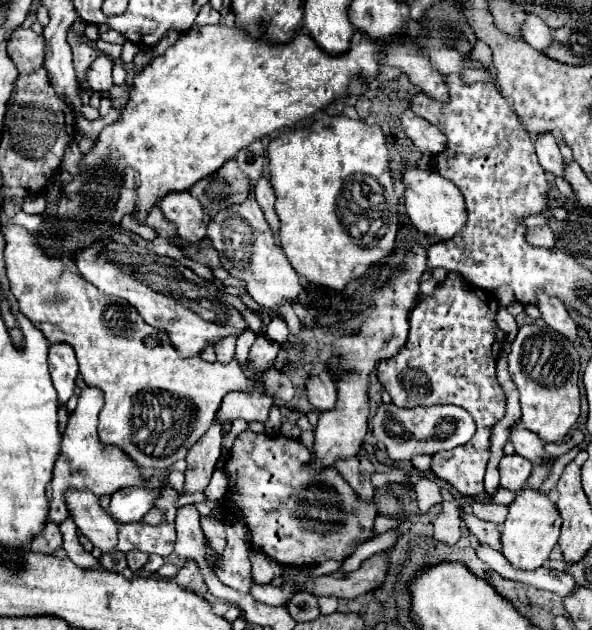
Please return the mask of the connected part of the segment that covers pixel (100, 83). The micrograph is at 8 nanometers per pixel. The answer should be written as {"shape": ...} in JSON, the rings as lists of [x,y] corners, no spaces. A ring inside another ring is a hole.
{"shape":[[[100,54],[90,70],[88,70],[88,82],[90,82],[90,88],[100,92],[100,90],[110,90],[114,86],[112,82],[112,68],[114,68],[114,60],[106,54]]]}

